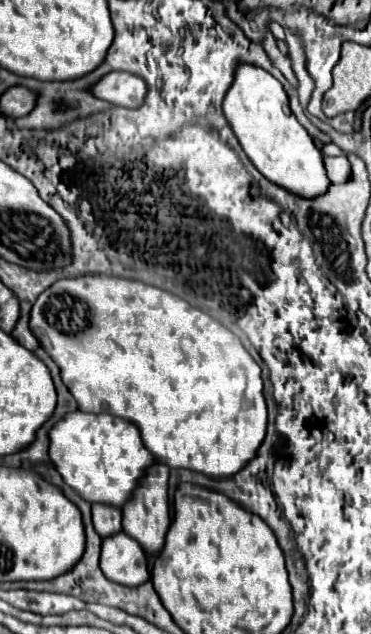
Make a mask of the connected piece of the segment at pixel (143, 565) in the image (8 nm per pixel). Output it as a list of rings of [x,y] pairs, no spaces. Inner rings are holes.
[[[116,532],[114,536],[102,538],[100,568],[108,580],[116,580],[122,586],[138,586],[148,580],[148,558],[142,546],[136,540],[132,540],[126,532]]]

